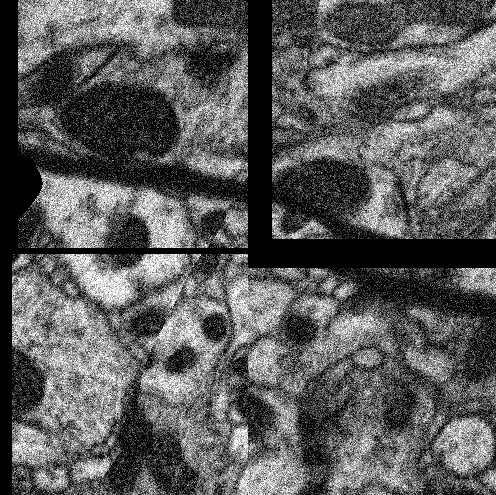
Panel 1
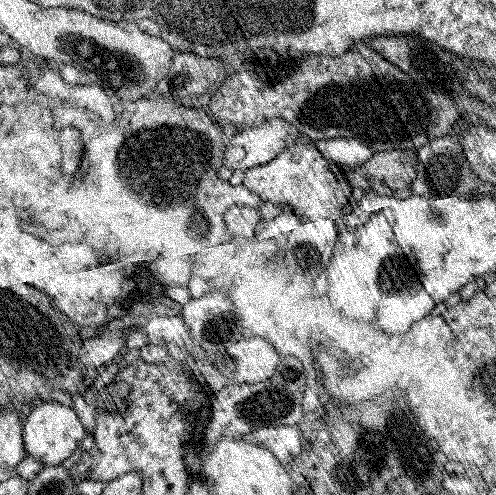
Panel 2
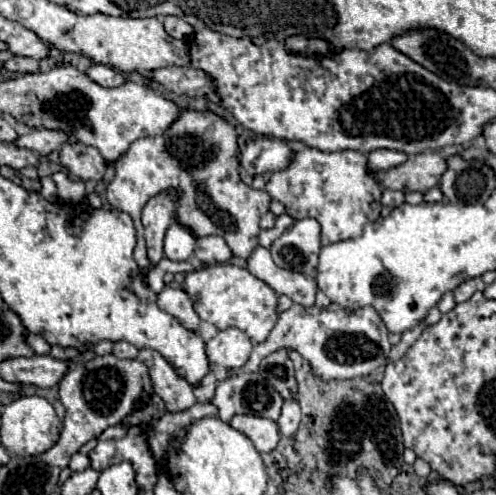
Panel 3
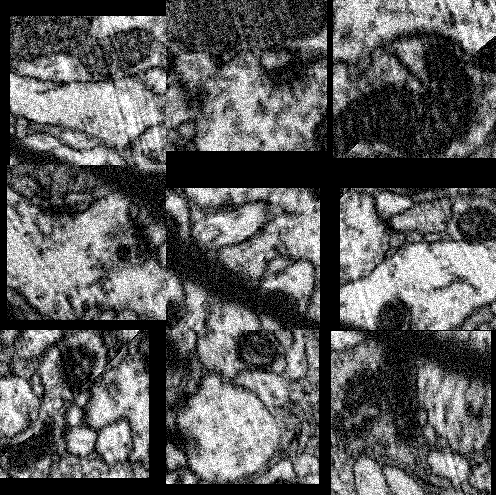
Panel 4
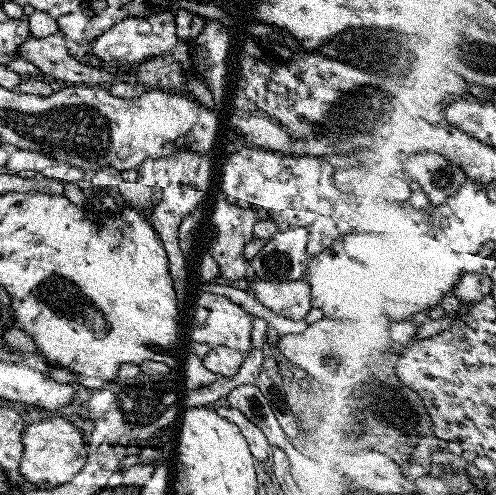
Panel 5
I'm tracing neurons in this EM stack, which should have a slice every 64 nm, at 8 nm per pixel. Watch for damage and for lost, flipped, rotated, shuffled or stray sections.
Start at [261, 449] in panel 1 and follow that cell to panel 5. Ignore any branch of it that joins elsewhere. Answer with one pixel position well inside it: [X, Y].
[257, 443]

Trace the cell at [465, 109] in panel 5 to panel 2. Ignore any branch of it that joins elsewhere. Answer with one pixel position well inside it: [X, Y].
[495, 159]

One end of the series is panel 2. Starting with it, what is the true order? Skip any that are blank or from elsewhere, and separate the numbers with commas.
2, 1, 4, 3, 5

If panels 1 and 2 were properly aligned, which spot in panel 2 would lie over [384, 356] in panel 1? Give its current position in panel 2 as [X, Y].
[136, 352]

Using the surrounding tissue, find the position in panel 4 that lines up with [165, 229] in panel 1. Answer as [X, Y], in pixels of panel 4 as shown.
[359, 310]

